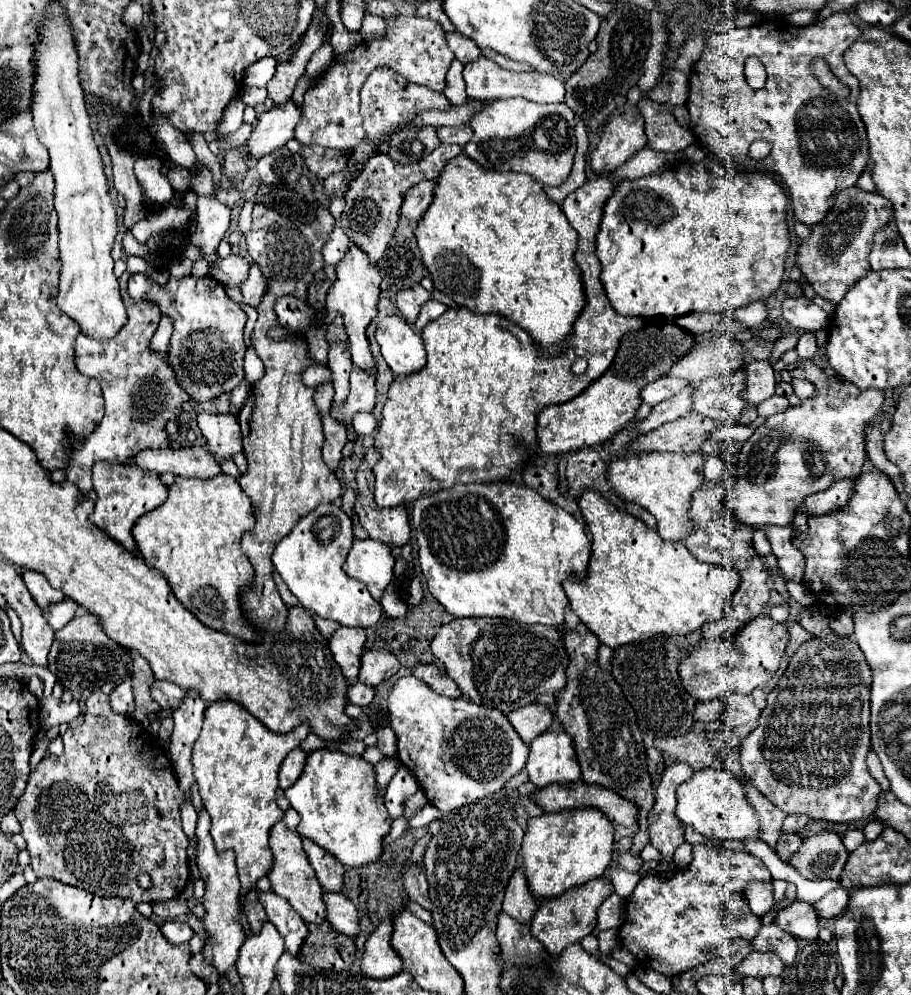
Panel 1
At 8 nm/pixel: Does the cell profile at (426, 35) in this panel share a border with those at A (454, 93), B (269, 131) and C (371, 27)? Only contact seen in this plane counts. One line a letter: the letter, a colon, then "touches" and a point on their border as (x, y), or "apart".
A: touches (446, 74)
B: touches (299, 121)
C: touches (380, 38)

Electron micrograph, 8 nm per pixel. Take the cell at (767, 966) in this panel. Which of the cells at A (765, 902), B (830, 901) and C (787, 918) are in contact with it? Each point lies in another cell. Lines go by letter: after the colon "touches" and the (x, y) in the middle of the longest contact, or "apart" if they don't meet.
A: apart
B: apart
C: apart

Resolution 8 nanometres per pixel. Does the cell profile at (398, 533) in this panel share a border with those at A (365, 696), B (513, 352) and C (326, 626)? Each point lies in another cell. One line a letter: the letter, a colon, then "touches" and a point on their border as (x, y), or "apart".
A: apart
B: touches (374, 482)
C: apart

